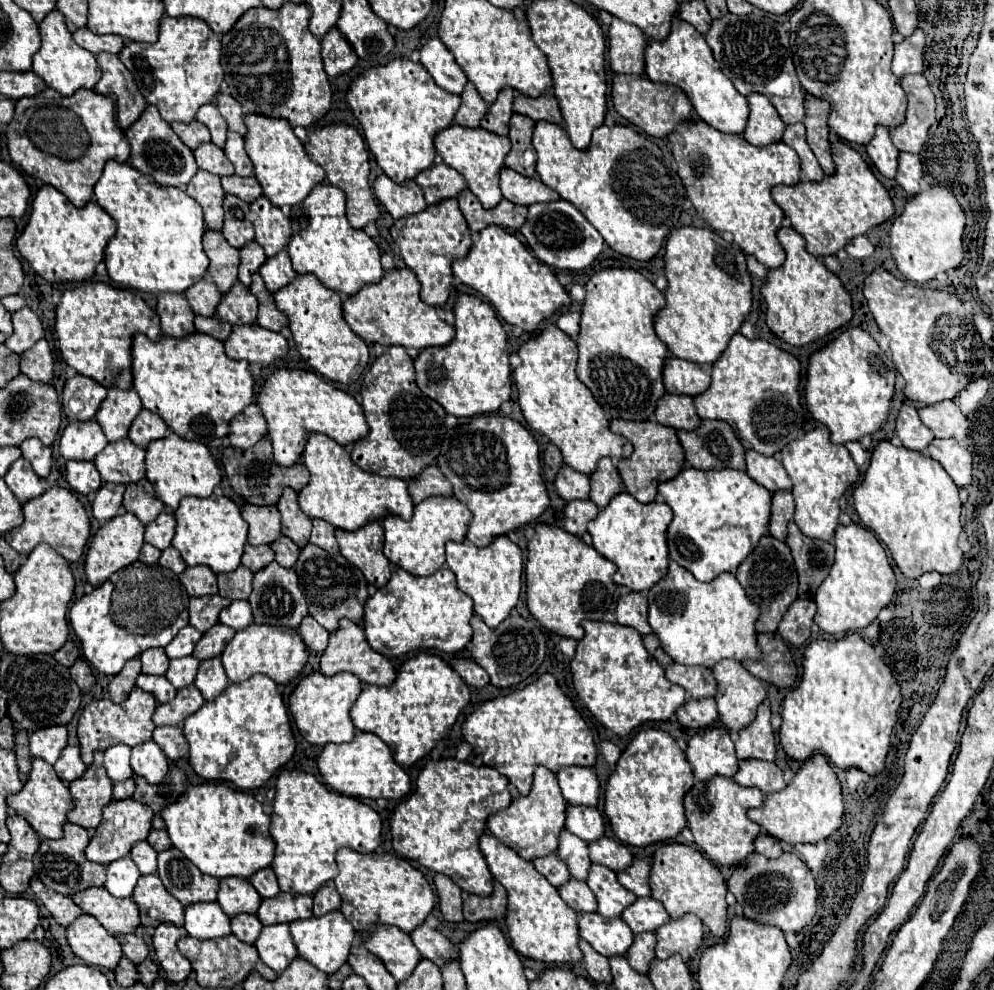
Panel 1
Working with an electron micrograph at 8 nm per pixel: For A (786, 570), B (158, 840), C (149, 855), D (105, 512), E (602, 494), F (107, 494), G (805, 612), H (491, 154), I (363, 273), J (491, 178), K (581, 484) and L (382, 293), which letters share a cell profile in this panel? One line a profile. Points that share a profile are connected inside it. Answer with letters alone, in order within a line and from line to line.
A
B
C
D F
E
G
H J
I
K
L

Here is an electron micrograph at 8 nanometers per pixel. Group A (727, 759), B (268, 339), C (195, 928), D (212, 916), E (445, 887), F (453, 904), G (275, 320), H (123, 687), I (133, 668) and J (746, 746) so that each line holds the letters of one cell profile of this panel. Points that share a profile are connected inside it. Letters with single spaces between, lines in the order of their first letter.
A
B
C D
E F
G
H I
J

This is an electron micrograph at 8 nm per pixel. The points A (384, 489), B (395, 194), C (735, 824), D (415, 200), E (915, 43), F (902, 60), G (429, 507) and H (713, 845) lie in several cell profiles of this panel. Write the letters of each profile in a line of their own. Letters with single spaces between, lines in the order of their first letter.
A
B D
C H
E F
G

